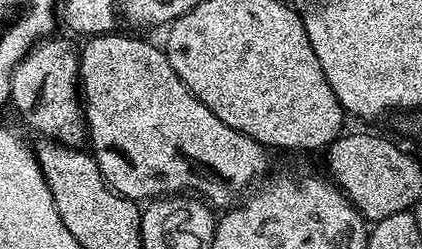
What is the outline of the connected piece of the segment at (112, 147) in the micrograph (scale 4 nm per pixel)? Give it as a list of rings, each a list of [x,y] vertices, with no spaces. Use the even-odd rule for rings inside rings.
[[[118,35],[89,37],[80,48],[80,96],[84,101],[88,148],[100,166],[102,179],[111,190],[135,202],[186,193],[205,200],[214,210],[237,205],[247,189],[267,175],[267,149],[220,122],[204,102],[195,98],[180,82],[159,45],[157,48],[146,40]]]

